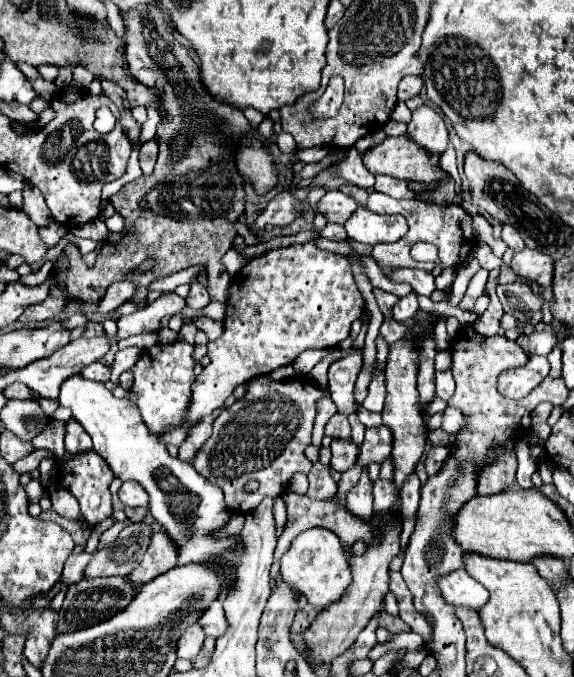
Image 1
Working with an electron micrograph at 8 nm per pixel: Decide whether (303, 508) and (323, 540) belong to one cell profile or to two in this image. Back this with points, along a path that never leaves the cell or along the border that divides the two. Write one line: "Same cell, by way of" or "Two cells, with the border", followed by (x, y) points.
Two cells, with the border (280, 559), (283, 557), (283, 554), (289, 551), (293, 540), (297, 536), (300, 536), (305, 530), (318, 527), (334, 532), (349, 556)

